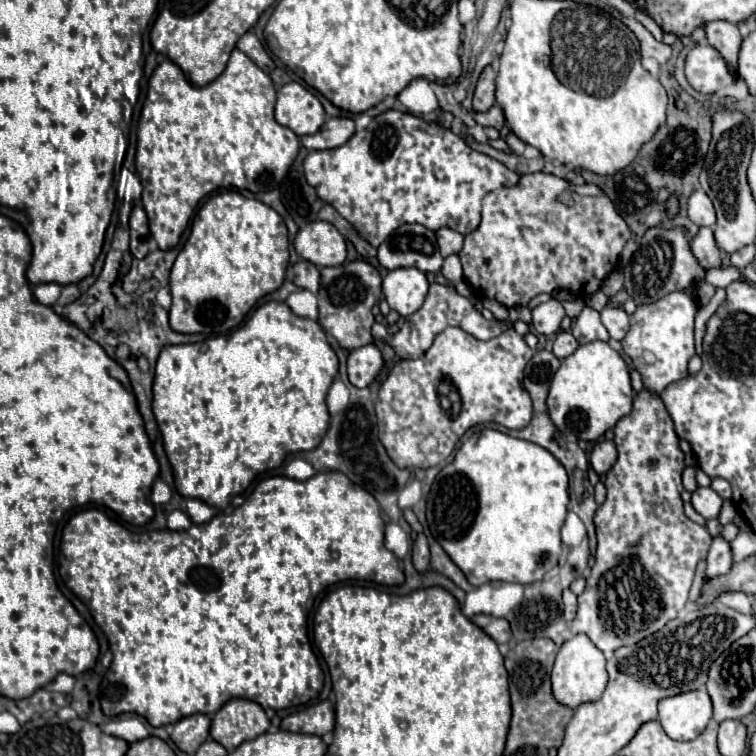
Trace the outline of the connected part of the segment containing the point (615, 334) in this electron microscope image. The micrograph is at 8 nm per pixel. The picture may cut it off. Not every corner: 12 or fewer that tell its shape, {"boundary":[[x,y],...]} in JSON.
{"boundary":[[606,306],[602,324],[612,340],[622,340],[630,326],[622,306]]}

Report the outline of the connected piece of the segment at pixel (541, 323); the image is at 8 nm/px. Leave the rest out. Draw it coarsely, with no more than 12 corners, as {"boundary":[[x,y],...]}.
{"boundary":[[550,298],[532,310],[540,334],[558,332],[566,312]]}

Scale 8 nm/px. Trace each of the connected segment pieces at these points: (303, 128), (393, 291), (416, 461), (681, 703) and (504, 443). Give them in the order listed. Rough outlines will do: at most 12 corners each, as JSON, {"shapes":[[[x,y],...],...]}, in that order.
{"shapes":[[[298,82],[278,90],[276,122],[296,136],[326,120],[318,96]],[[396,268],[383,278],[392,310],[408,316],[428,294],[426,274]],[[446,328],[378,390],[400,468],[444,462],[476,424],[532,420],[534,356],[508,328]],[[704,688],[664,698],[660,724],[674,740],[698,738],[712,720]],[[484,428],[428,526],[468,582],[532,584],[562,554],[568,474]]]}

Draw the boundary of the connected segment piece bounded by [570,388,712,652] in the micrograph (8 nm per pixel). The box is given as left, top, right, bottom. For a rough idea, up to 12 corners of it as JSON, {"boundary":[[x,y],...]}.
{"boundary":[[642,388],[570,624],[602,650],[676,618],[712,536],[684,454]]}

